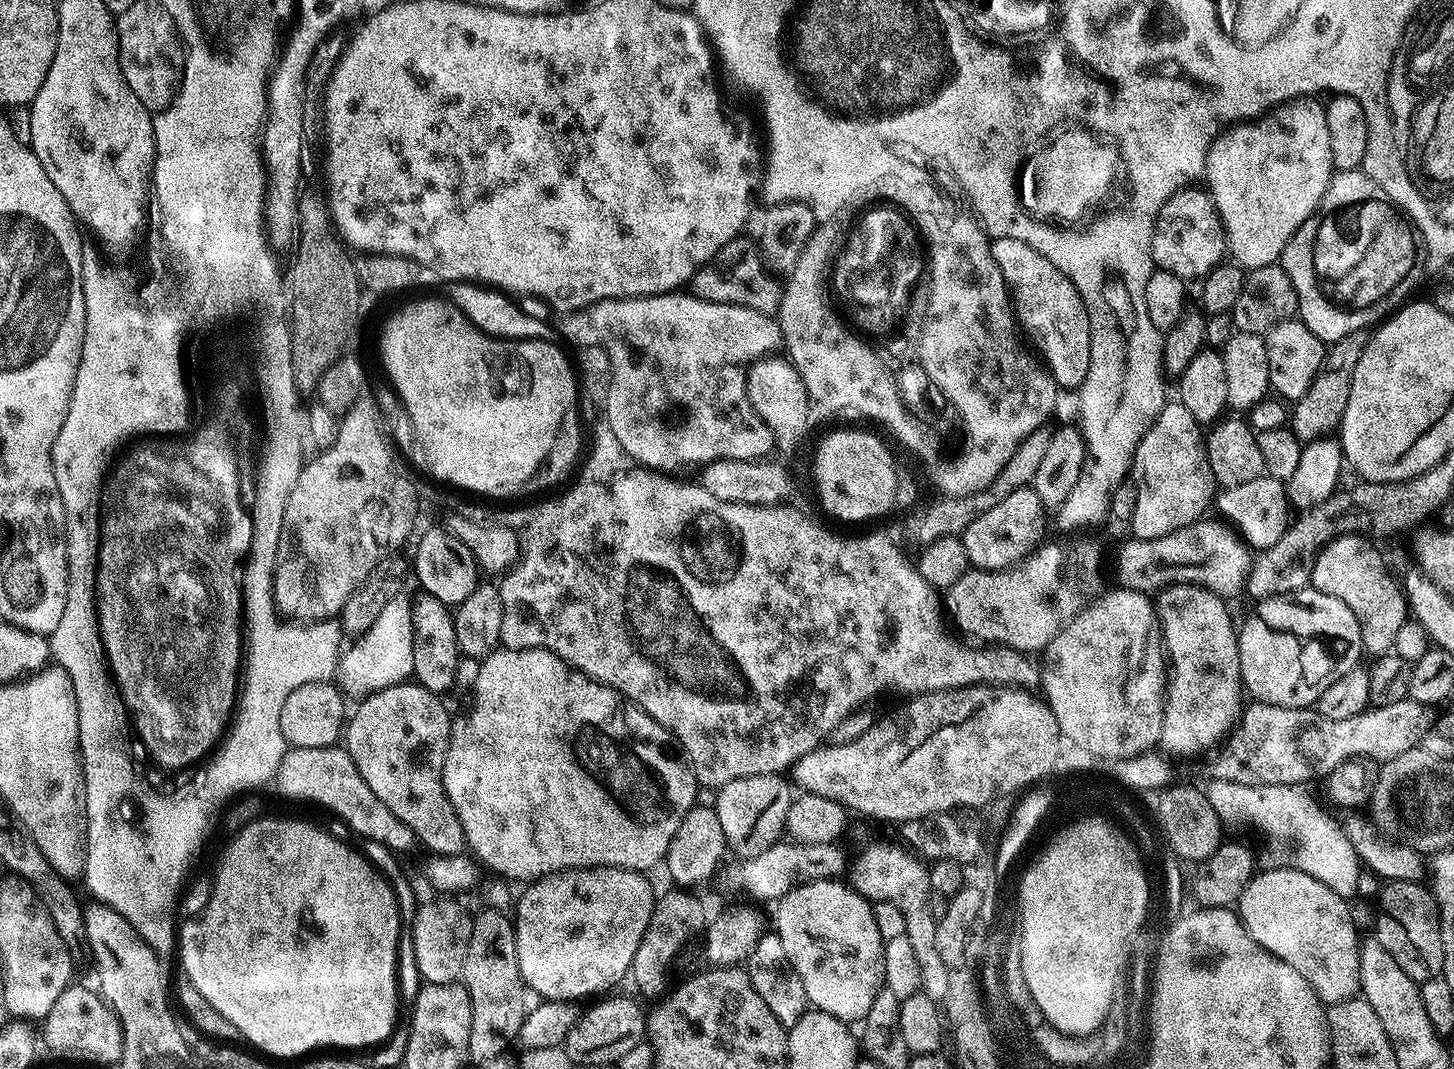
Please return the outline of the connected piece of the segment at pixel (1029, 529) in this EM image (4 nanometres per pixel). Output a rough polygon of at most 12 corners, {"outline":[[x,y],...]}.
{"outline":[[1031,486],[966,526],[969,565],[997,572],[1045,539]]}

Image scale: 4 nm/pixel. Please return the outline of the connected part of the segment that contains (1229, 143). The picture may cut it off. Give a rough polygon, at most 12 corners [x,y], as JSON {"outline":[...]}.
{"outline":[[1326,107],[1212,141],[1202,180],[1245,270],[1277,263],[1334,175]]}

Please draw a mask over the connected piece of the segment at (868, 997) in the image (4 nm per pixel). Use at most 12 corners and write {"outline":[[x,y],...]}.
{"outline":[[819,880],[775,901],[809,1005],[863,1021],[884,987],[872,904]]}

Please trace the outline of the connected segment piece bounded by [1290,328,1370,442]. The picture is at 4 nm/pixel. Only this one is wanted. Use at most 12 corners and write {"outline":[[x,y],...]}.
{"outline":[[1369,329],[1334,342],[1290,408],[1300,441],[1339,429]]}

